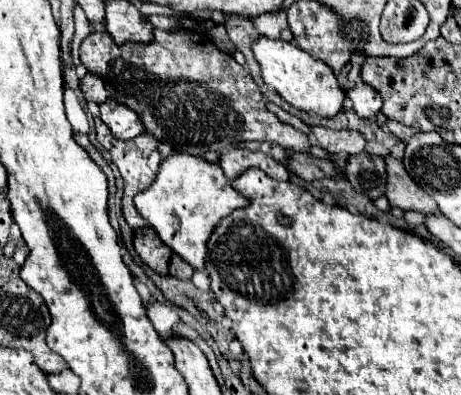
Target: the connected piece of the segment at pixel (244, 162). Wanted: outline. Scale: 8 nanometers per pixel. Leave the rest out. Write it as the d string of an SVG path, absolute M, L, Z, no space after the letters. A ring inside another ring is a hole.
M230 148L220 156L220 166L222 166L228 180L236 180L242 172L246 172L252 166L264 170L274 180L290 180L288 170L264 152L250 152L250 150Z

